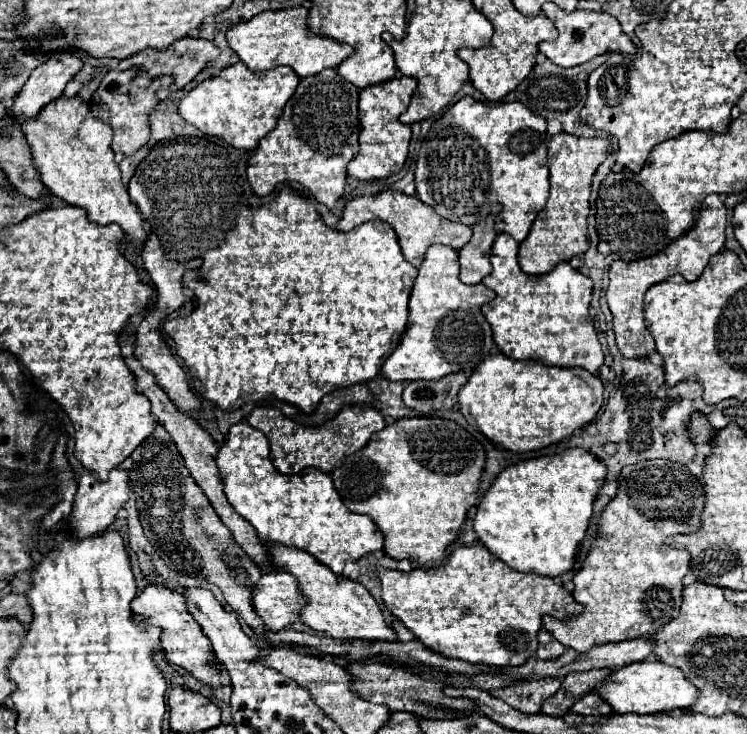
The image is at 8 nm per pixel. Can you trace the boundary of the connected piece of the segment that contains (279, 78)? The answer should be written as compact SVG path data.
M242 62L224 68L216 78L204 80L180 100L180 116L204 134L222 138L234 148L256 150L260 138L274 130L286 102L292 98L300 78L288 66L268 72L252 72Z

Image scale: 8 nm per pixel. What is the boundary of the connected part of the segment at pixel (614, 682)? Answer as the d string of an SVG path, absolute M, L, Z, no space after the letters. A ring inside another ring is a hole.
M634 662L616 670L600 688L598 694L618 712L618 714L654 714L686 710L698 700L698 688L682 674L682 670L662 664L662 662Z

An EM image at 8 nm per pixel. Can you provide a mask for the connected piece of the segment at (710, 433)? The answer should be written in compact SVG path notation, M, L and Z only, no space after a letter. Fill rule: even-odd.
M694 412L694 416L690 418L690 434L696 444L708 444L714 440L716 430L710 426L708 418L702 412Z

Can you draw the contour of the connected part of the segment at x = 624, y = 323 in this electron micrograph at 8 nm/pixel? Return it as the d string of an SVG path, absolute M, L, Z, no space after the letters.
M708 194L702 202L696 224L684 236L674 240L666 250L662 250L650 258L642 258L642 260L634 260L634 262L616 260L610 266L610 284L606 290L606 300L608 300L610 312L614 316L614 332L616 332L616 342L618 342L622 356L646 360L650 352L656 352L652 334L644 326L646 324L644 322L646 290L652 284L658 284L674 274L682 274L690 282L698 280L698 276L706 268L706 262L710 260L710 256L718 254L724 248L724 242L726 242L726 208L718 194Z

